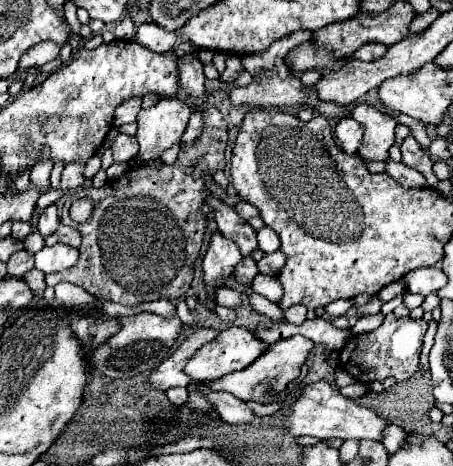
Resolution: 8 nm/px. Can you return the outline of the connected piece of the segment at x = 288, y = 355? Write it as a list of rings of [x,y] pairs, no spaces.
[[[292,336],[286,340],[280,340],[276,344],[272,344],[256,362],[252,362],[248,368],[240,370],[240,372],[230,372],[228,376],[222,376],[218,380],[210,380],[210,382],[202,382],[200,386],[208,388],[208,390],[226,390],[230,394],[234,394],[236,398],[244,400],[244,402],[260,402],[260,404],[270,404],[274,400],[274,396],[278,396],[280,392],[286,390],[286,386],[290,382],[294,382],[300,376],[300,368],[308,358],[308,352],[312,350],[312,342],[306,340],[304,336]]]

